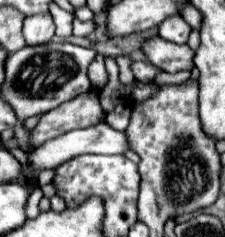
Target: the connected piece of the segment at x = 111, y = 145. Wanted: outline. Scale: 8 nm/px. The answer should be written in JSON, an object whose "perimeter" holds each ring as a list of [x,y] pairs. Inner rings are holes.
{"perimeter":[[[102,122],[52,138],[28,154],[28,158],[32,168],[40,172],[46,168],[56,168],[82,154],[126,154],[128,150],[132,150],[128,144],[128,134]]]}

